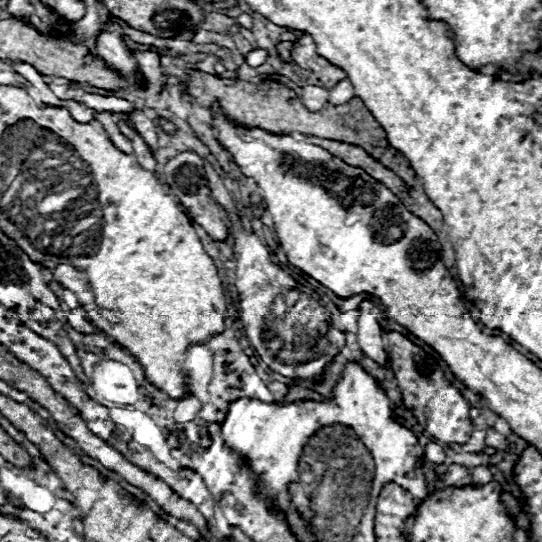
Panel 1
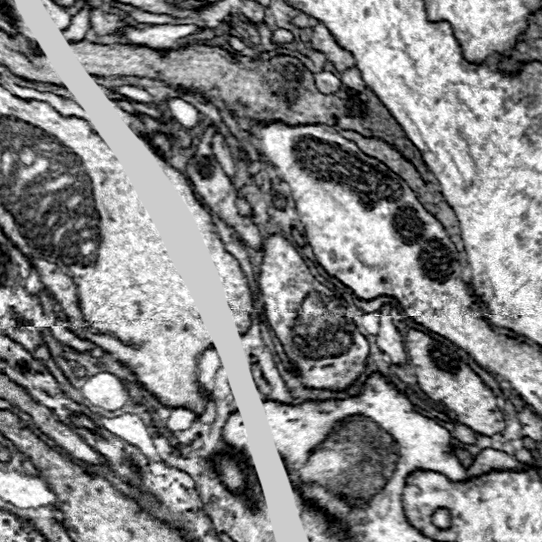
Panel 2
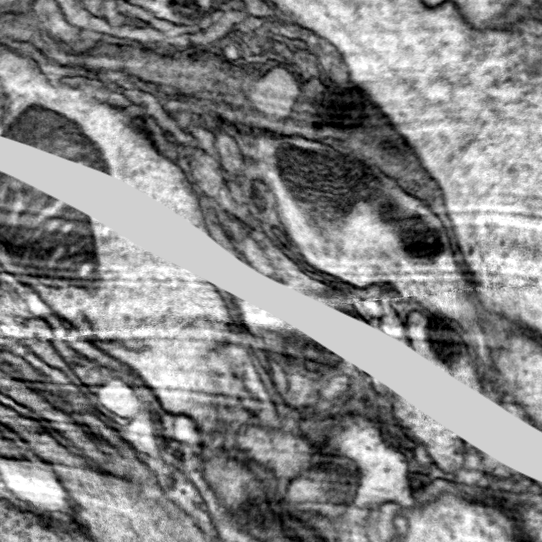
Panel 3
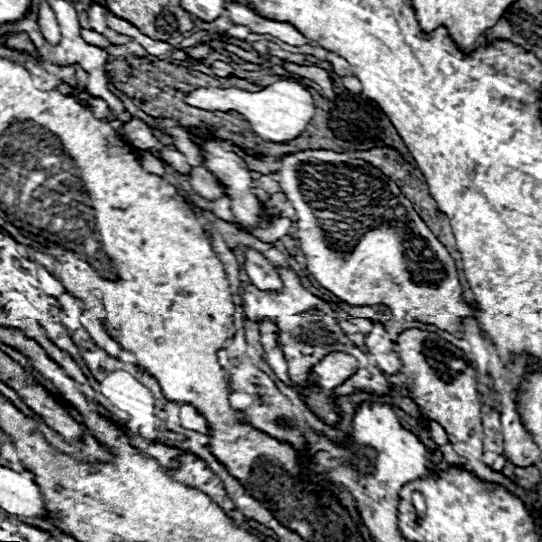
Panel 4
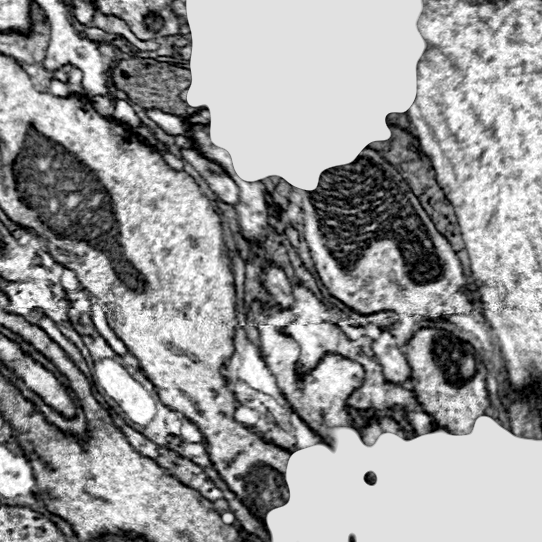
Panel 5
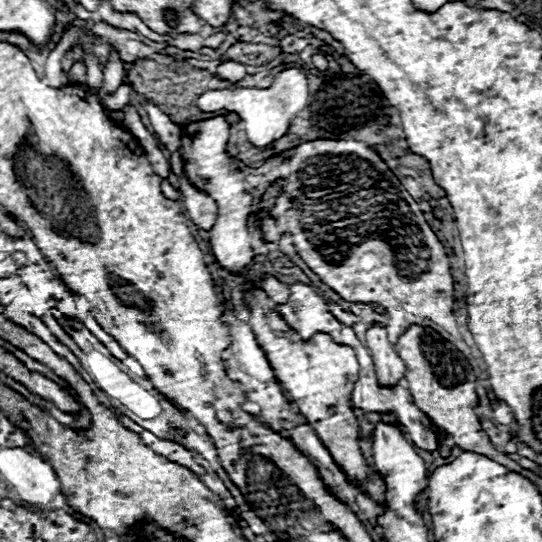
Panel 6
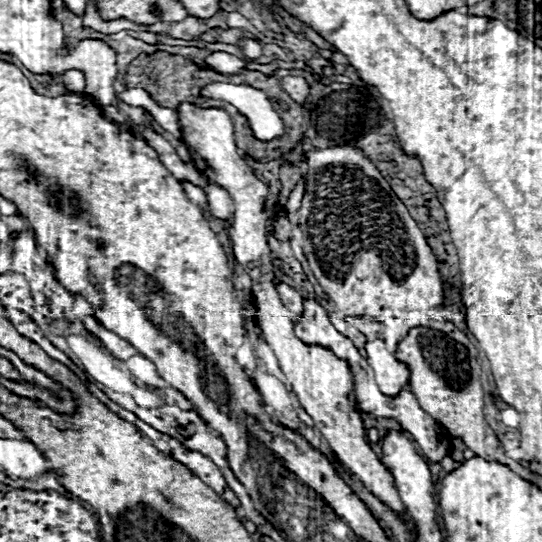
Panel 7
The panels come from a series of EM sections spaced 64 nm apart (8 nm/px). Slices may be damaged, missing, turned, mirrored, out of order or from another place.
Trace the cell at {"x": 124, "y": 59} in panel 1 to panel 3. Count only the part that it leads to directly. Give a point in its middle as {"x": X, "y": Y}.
{"x": 110, "y": 13}

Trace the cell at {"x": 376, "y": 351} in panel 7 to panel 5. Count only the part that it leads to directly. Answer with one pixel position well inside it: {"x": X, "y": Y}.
{"x": 397, "y": 372}

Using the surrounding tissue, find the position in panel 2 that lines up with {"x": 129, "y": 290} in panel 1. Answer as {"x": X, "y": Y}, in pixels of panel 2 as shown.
{"x": 120, "y": 297}

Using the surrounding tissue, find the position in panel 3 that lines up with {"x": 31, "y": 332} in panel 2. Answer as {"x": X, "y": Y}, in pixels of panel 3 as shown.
{"x": 43, "y": 343}

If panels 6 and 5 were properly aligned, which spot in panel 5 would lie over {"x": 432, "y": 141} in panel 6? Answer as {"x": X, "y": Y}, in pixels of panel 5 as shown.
{"x": 441, "y": 133}

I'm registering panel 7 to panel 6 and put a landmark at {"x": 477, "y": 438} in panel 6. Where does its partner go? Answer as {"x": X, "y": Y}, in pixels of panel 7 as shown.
{"x": 484, "y": 443}

